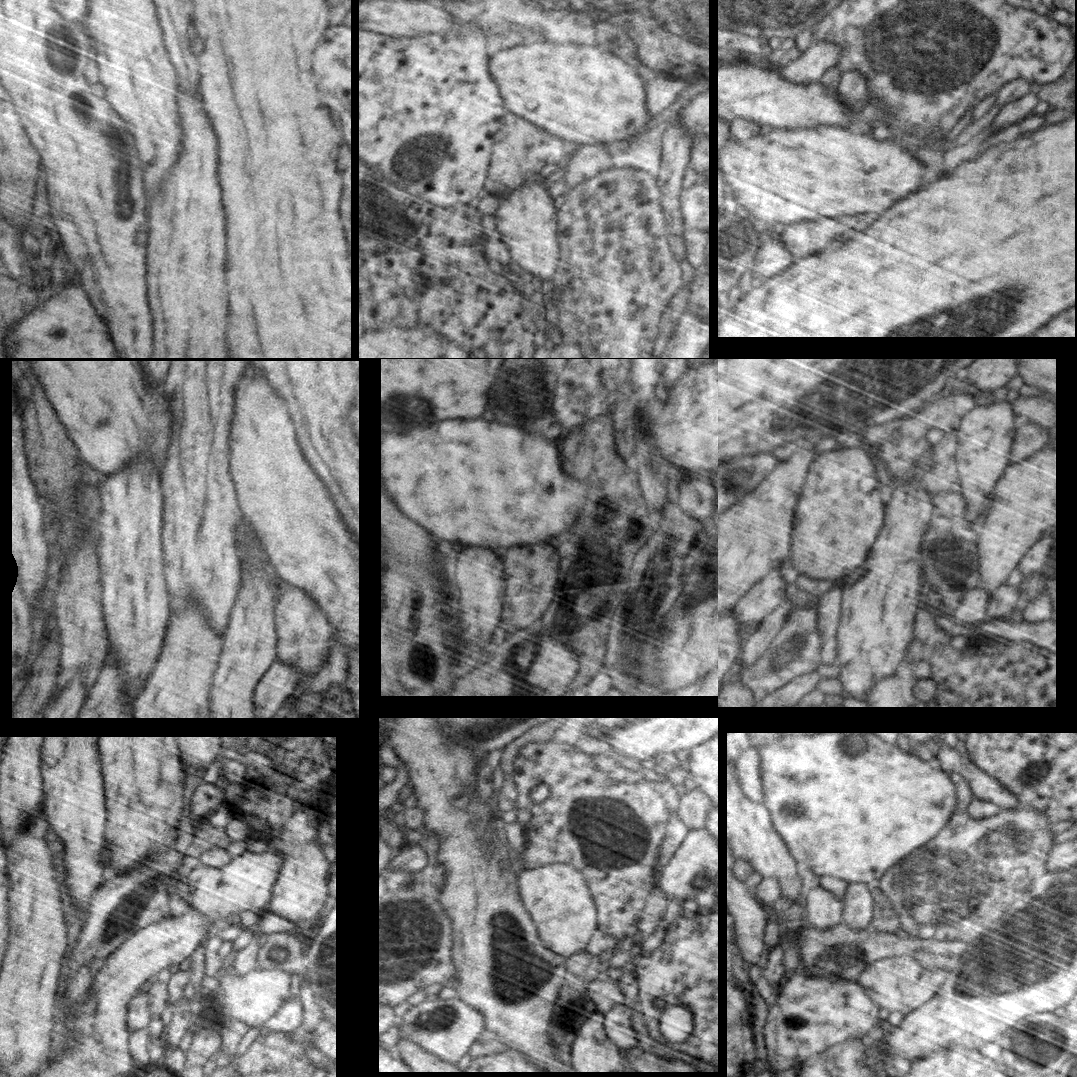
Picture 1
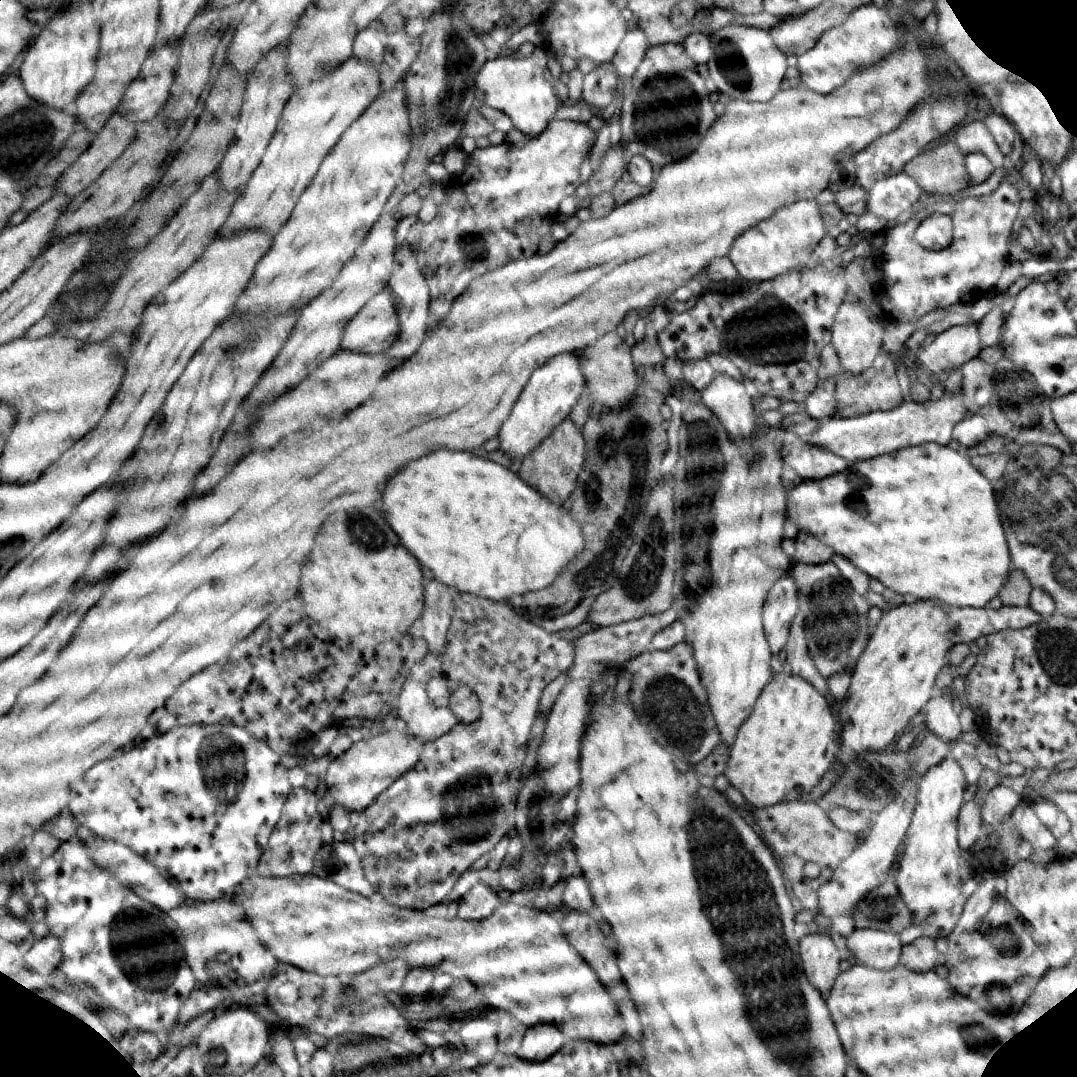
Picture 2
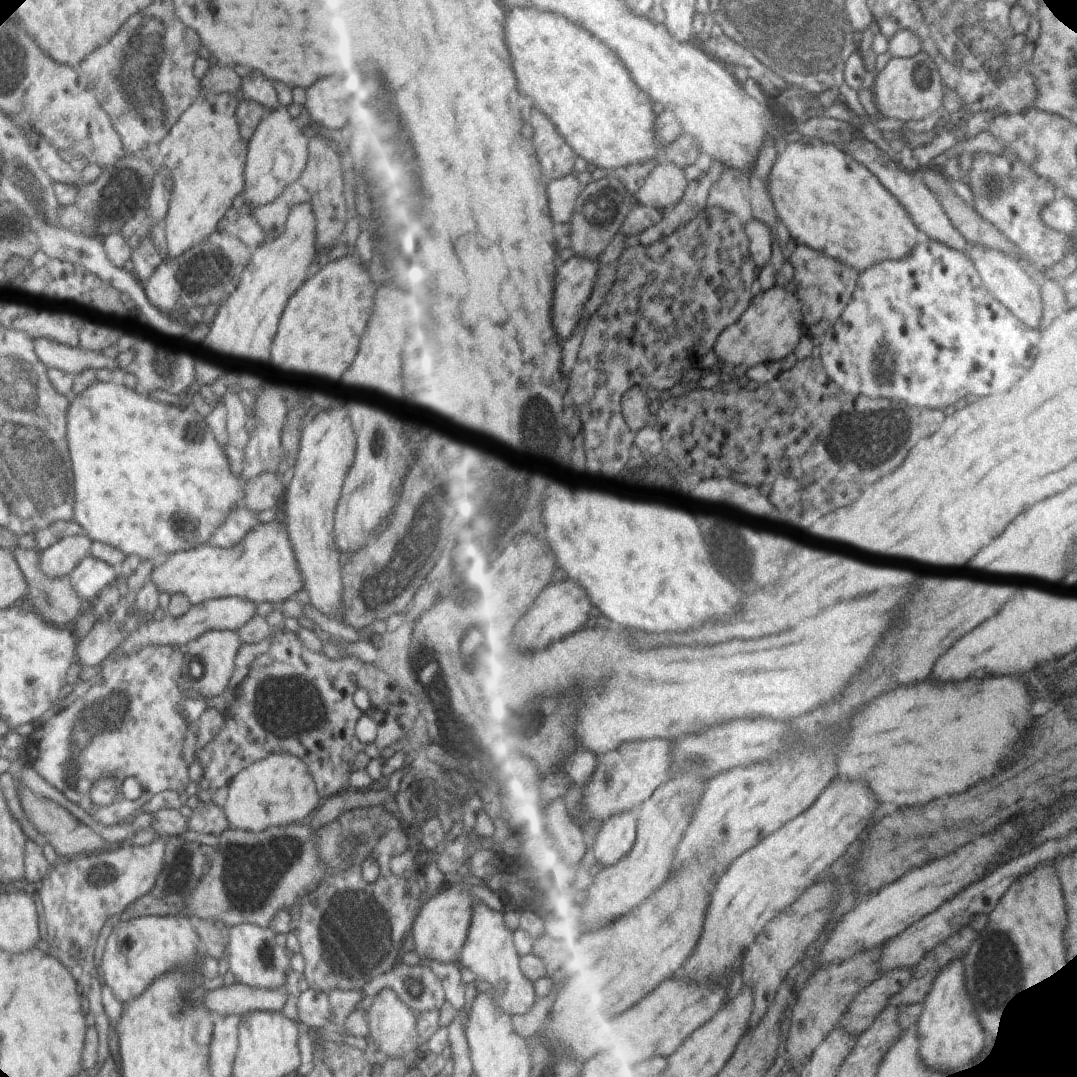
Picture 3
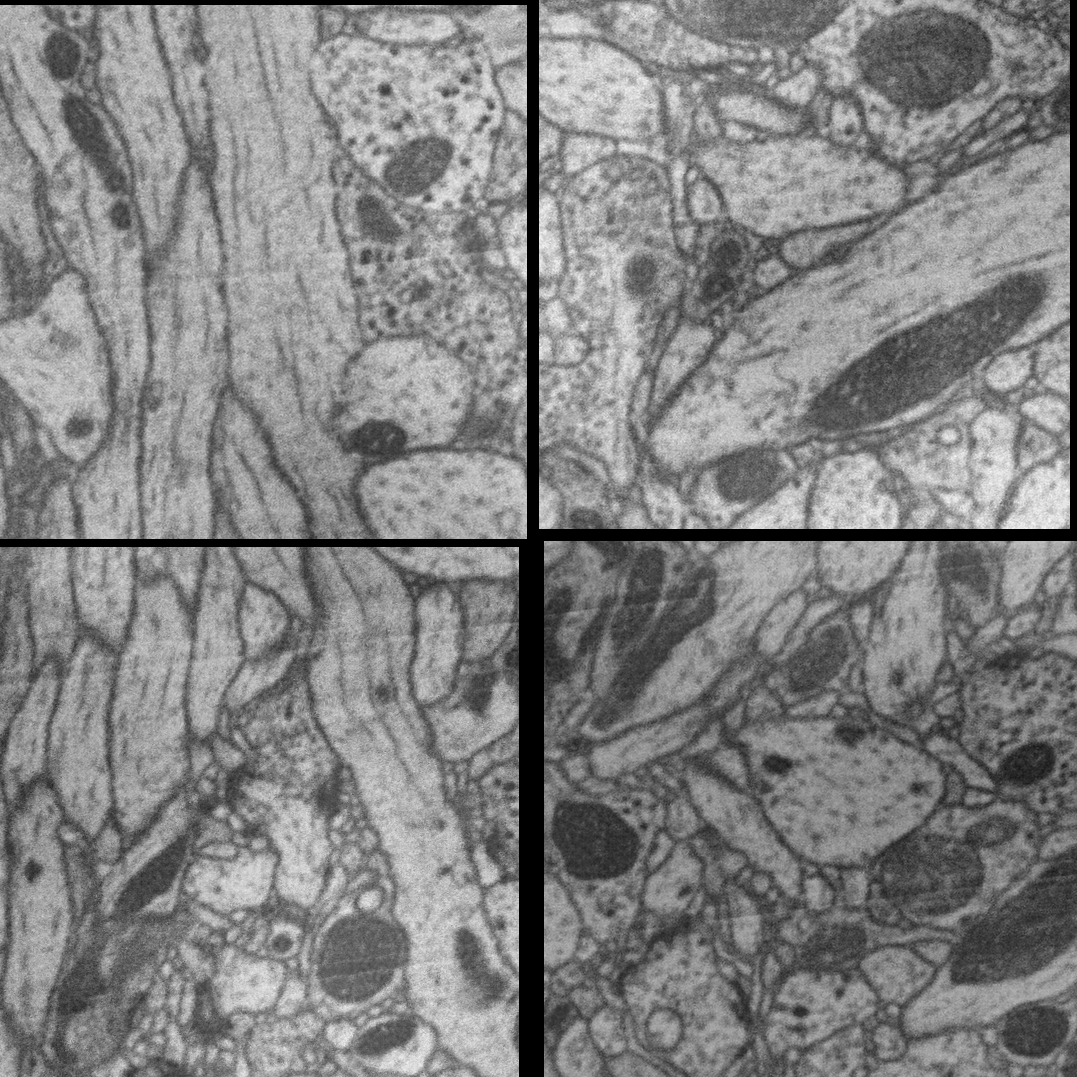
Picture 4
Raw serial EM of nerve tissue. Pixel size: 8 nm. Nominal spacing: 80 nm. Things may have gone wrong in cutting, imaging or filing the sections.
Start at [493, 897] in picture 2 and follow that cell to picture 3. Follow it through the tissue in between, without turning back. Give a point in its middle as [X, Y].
[666, 184]

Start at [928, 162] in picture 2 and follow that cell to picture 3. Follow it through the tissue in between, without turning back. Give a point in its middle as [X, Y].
[66, 833]

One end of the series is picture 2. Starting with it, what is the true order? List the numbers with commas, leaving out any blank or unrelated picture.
2, 4, 1, 3

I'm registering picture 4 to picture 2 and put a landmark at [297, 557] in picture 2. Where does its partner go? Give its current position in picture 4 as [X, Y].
[347, 380]

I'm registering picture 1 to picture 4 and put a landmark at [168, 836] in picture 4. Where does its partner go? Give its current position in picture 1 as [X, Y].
[165, 846]

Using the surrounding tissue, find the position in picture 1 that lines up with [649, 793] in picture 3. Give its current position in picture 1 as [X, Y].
[278, 645]

